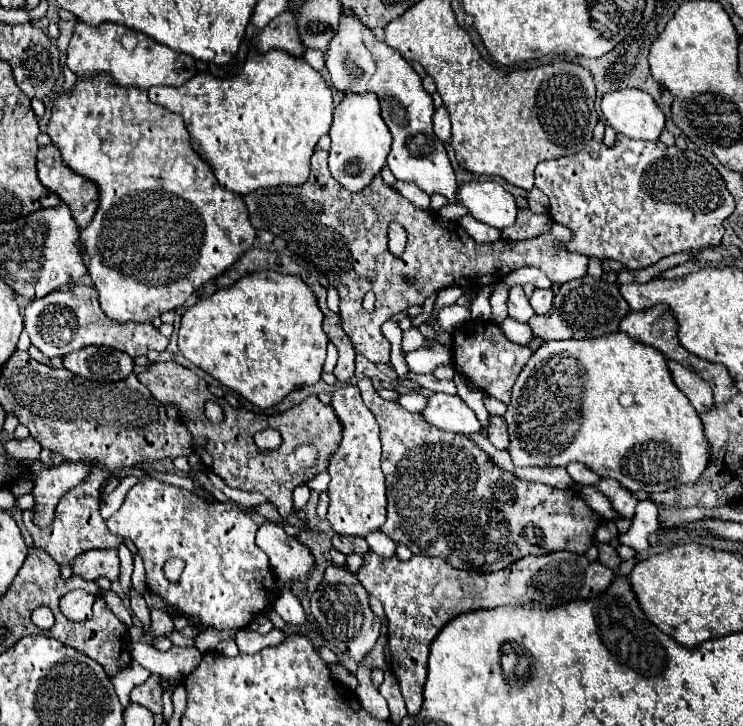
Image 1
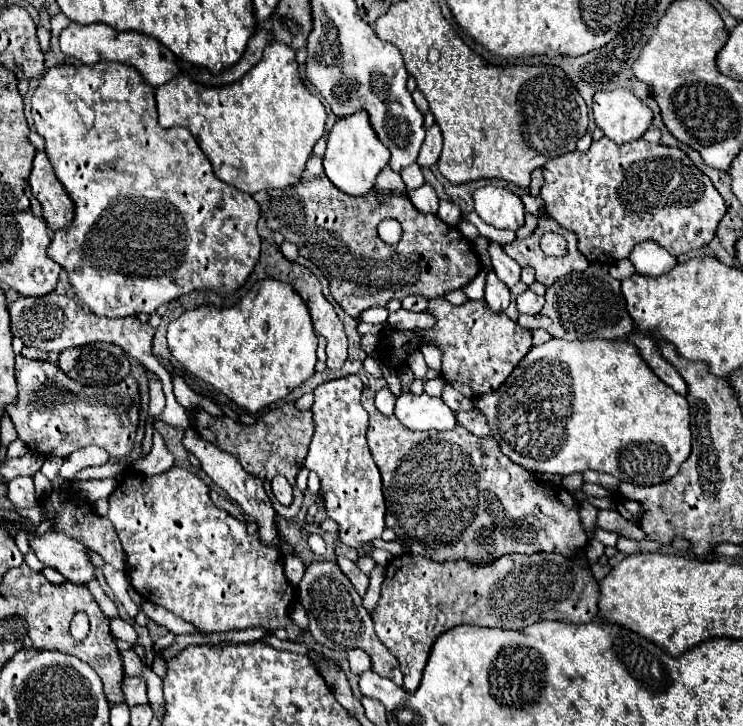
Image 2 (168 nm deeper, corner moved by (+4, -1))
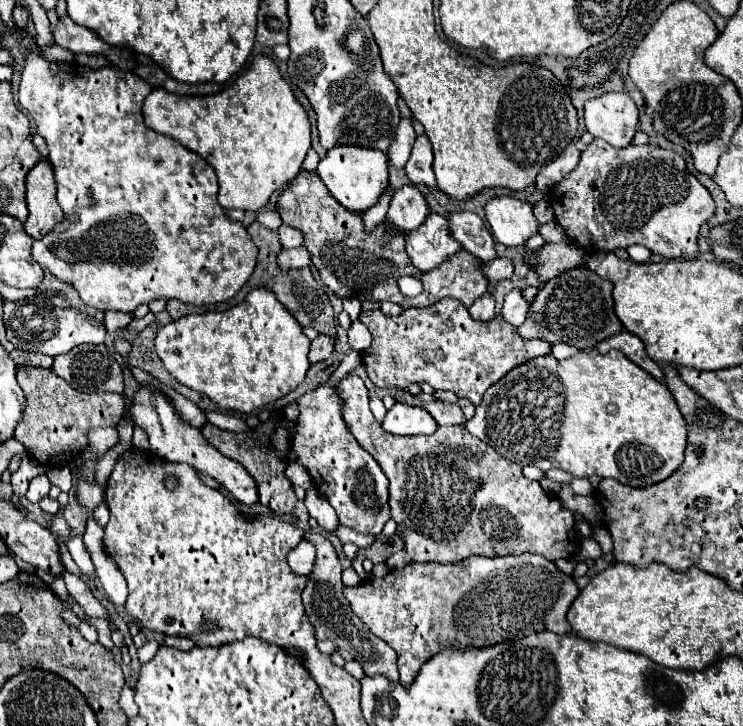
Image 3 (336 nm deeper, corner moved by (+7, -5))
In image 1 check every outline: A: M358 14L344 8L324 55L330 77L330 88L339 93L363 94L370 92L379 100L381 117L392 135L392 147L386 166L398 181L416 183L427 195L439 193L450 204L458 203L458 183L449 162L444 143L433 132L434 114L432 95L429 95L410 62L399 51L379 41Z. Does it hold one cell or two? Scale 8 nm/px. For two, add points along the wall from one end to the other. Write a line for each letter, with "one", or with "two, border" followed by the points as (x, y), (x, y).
A: one

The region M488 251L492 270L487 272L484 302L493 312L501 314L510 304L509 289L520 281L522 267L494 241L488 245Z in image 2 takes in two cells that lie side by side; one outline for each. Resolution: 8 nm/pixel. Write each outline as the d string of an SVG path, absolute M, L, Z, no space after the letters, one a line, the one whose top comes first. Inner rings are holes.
M494 241L488 245L492 270L502 280L508 289L513 288L519 281L522 267L510 258L502 246Z
M488 270L485 284L485 305L493 312L504 313L510 304L510 290L508 286L499 280L493 270Z

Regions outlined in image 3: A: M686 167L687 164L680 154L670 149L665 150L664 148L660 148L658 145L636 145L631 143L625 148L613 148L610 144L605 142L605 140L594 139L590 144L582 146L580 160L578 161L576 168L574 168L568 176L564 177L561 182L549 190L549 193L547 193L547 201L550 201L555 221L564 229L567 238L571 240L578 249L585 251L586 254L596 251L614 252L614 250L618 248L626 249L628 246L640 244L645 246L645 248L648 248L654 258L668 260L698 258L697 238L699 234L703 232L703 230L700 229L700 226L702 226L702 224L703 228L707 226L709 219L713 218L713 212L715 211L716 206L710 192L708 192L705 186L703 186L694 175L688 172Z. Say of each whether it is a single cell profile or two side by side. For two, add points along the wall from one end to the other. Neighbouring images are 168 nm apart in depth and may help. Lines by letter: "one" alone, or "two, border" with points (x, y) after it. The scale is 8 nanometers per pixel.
A: one

